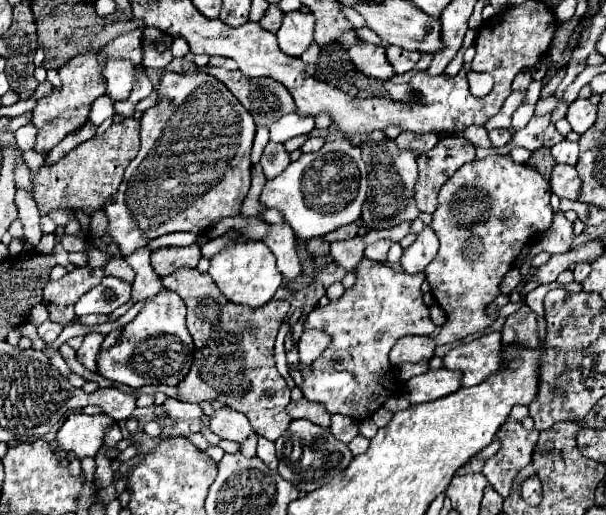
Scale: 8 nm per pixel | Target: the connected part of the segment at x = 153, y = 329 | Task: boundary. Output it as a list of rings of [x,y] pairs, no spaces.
[[[163,289],[147,299],[139,315],[123,327],[121,341],[97,357],[97,373],[129,387],[177,385],[189,373],[191,363],[193,339],[185,323],[185,303],[177,293]]]

